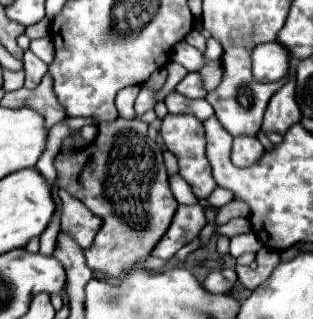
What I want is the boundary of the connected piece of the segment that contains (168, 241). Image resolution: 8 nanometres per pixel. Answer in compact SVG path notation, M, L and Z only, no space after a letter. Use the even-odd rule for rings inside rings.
M200 204L178 206L170 228L162 236L162 240L152 248L150 256L170 260L184 244L192 242L204 226L206 226L206 218L204 218L204 208Z

